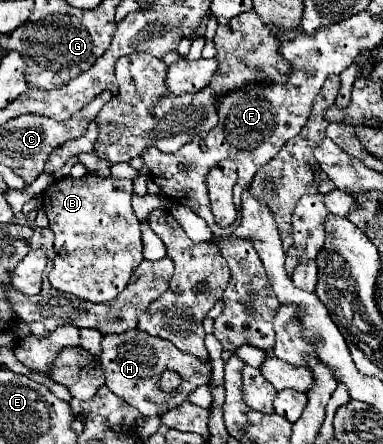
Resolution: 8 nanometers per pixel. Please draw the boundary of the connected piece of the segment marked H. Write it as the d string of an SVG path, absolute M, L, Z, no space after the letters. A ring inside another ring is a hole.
M137 328L123 334L105 334L101 340L99 360L105 374L105 386L113 394L119 394L129 406L137 408L143 416L163 416L167 410L177 408L181 402L187 400L187 394L191 390L207 384L207 372L211 370L211 364L203 364L201 360L187 356L167 340L149 336ZM165 370L173 370L183 378L175 394L163 394L161 388L155 386L159 384L159 378Z

